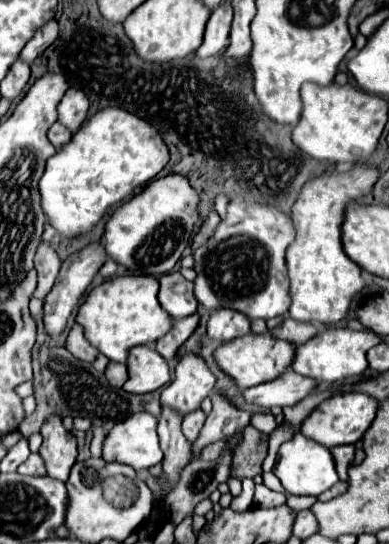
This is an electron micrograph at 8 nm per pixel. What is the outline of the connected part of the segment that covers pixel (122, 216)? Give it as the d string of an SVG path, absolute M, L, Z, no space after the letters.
M171 173L161 179L153 179L141 189L141 193L117 207L109 217L103 235L107 255L135 275L159 277L173 271L183 249L189 245L189 237L199 219L197 205L197 191L193 191L189 181L181 175Z

